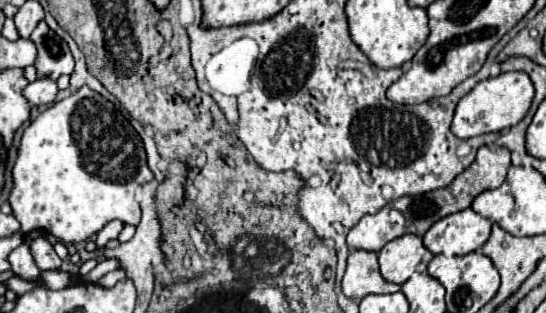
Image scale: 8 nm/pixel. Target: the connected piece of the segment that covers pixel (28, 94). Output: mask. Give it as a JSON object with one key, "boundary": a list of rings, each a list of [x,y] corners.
{"boundary":[[[38,79],[34,83],[28,83],[28,87],[22,91],[22,95],[28,99],[30,105],[48,105],[54,101],[58,93],[56,81],[52,79]]]}

